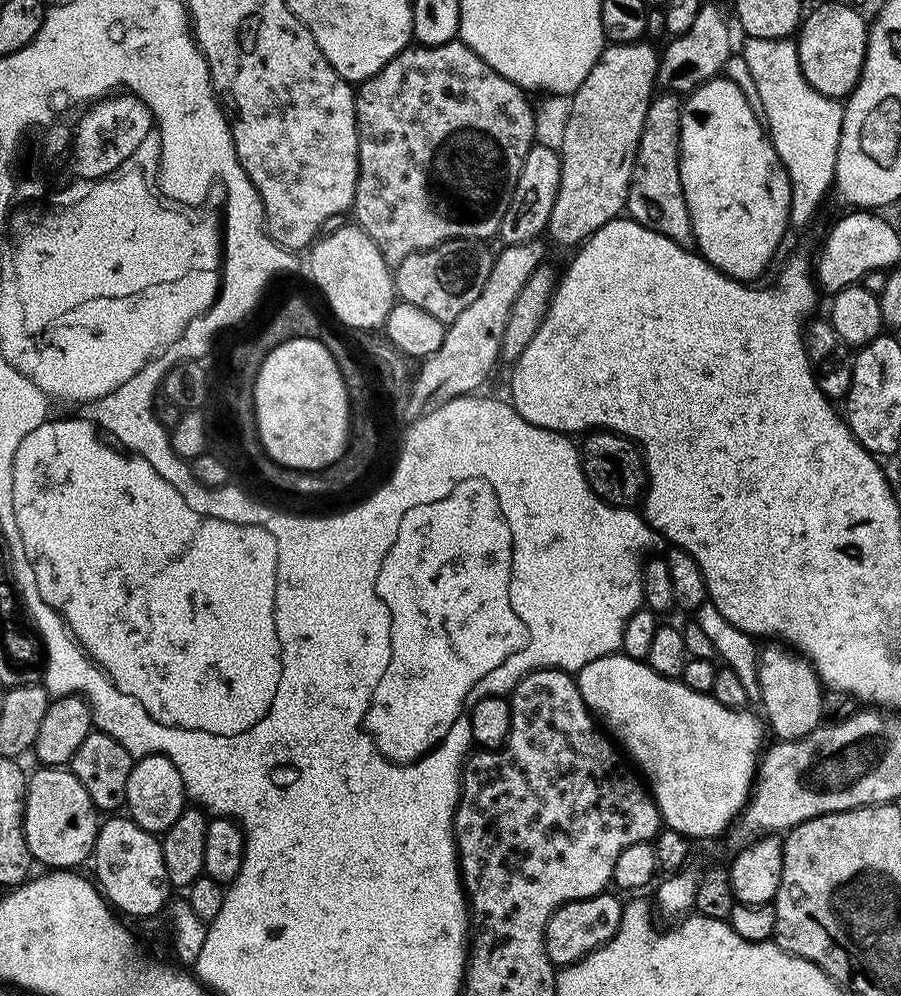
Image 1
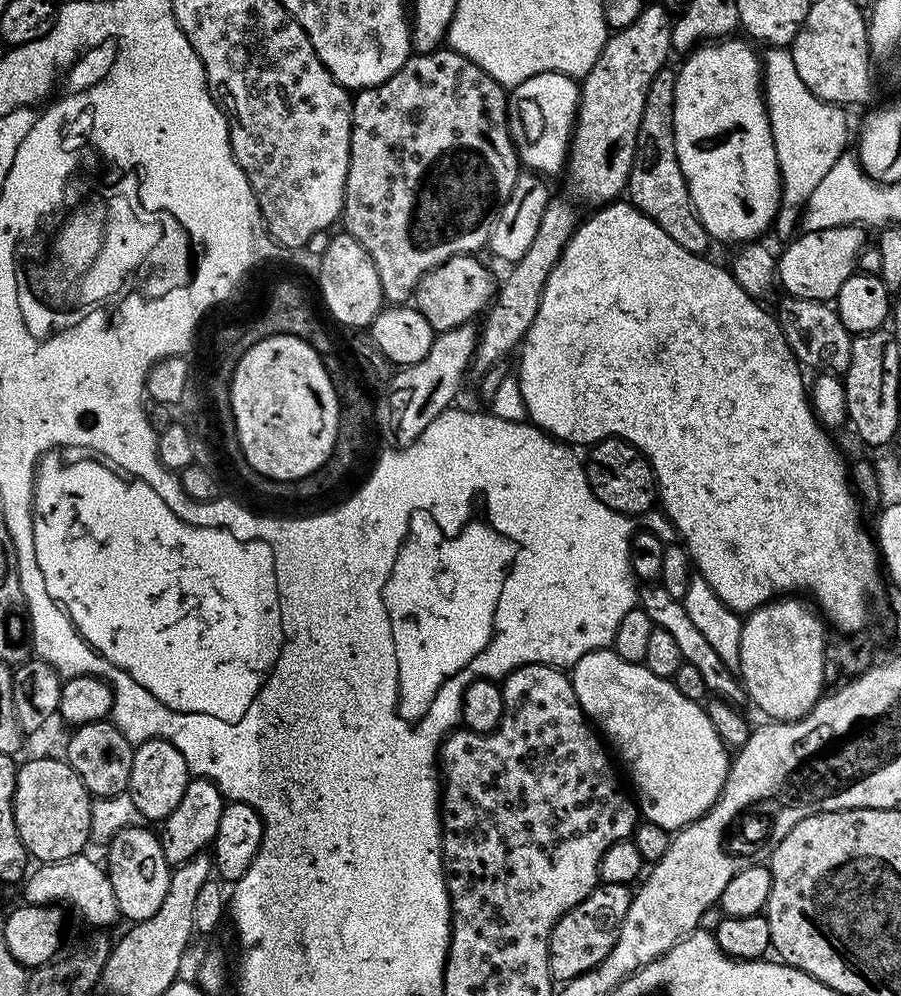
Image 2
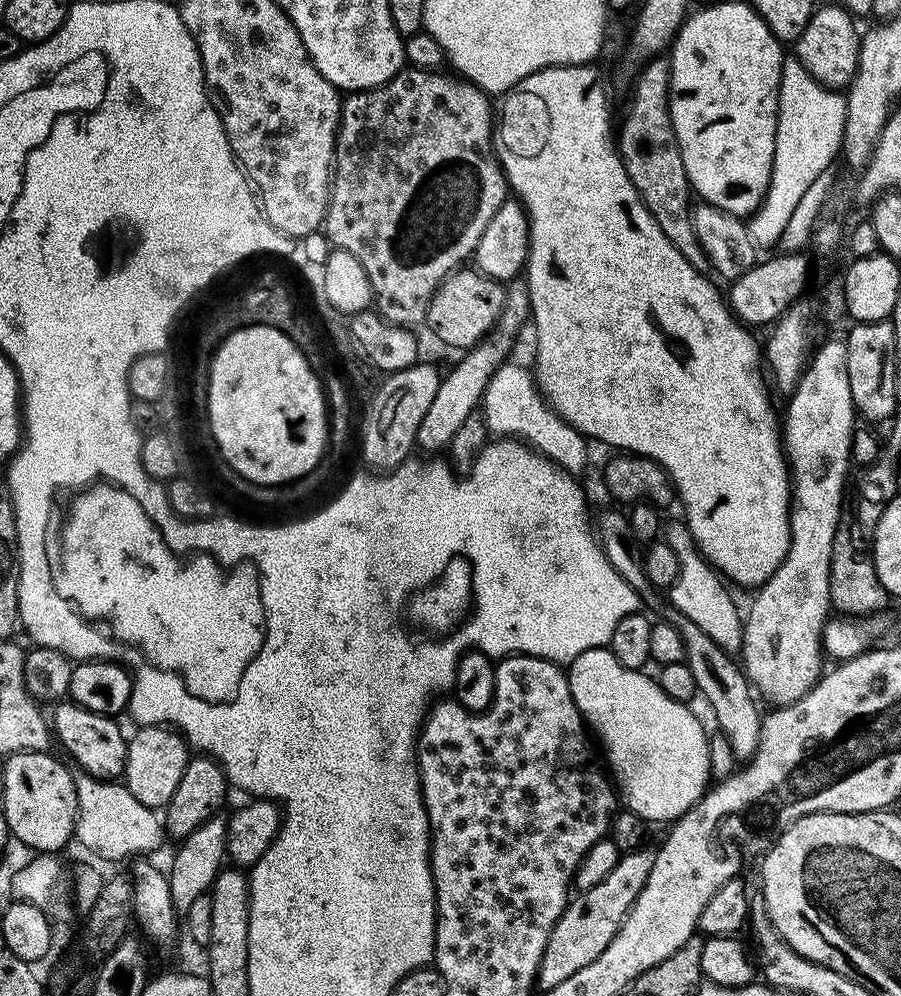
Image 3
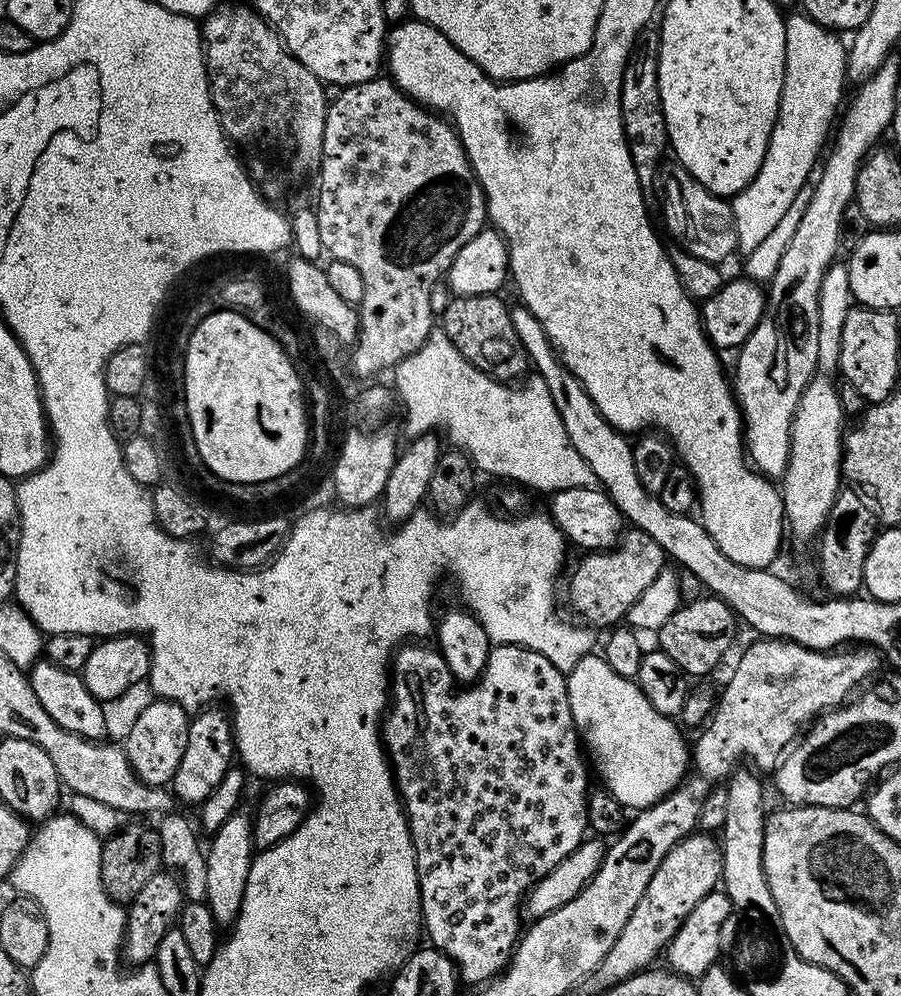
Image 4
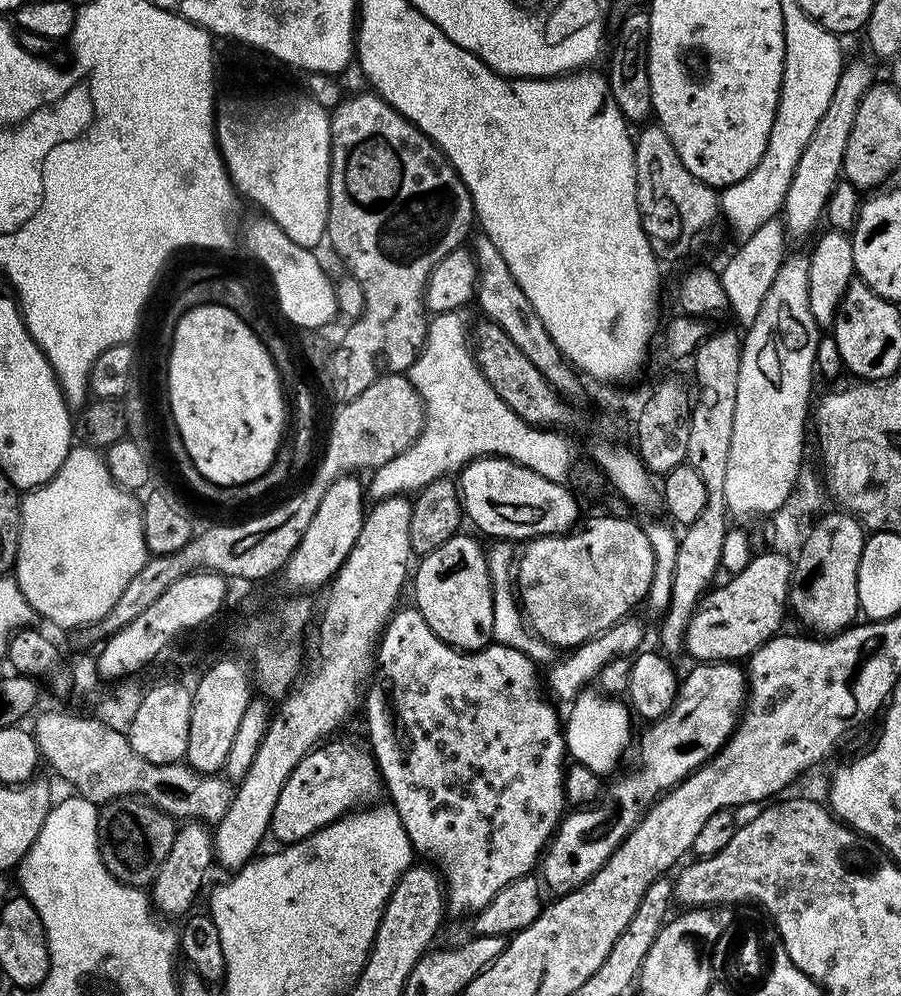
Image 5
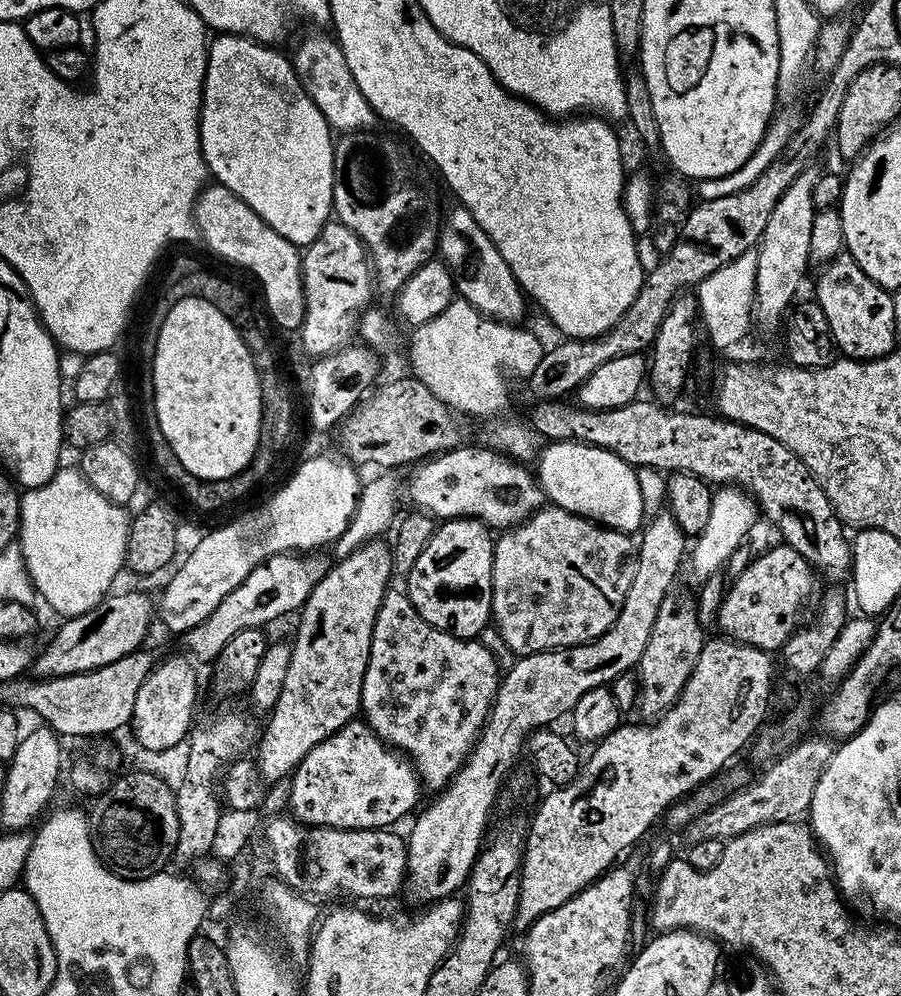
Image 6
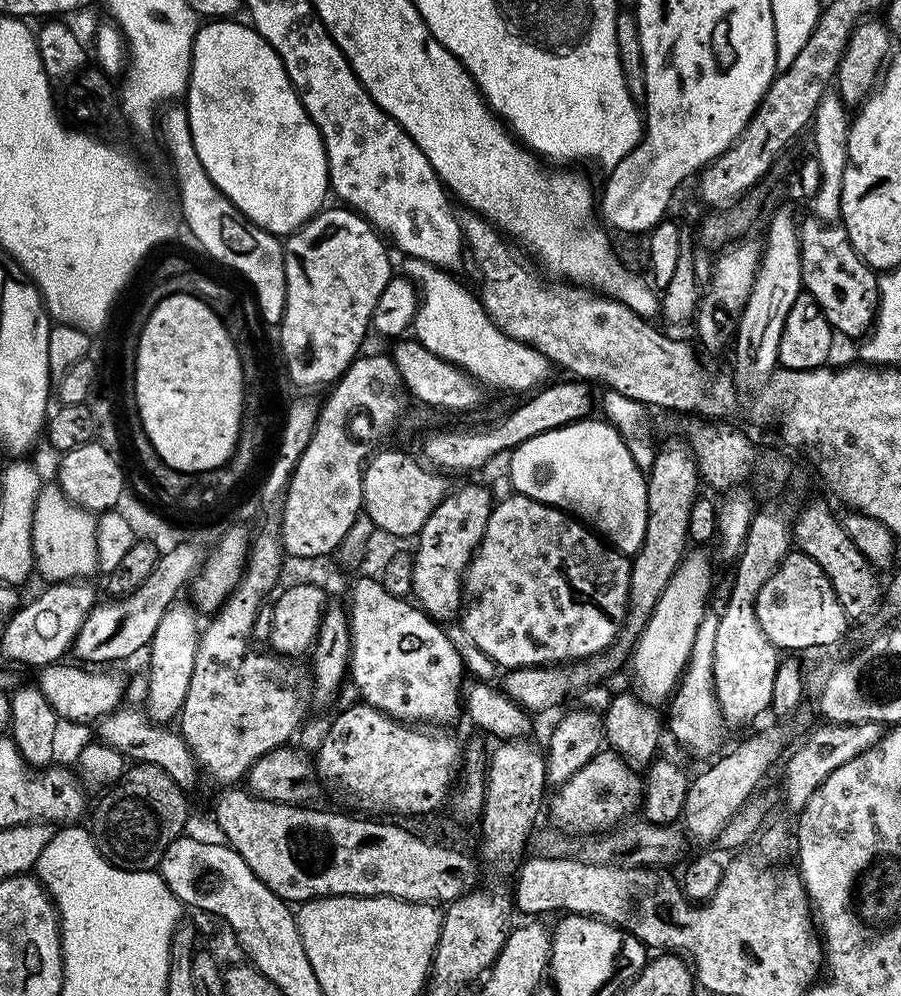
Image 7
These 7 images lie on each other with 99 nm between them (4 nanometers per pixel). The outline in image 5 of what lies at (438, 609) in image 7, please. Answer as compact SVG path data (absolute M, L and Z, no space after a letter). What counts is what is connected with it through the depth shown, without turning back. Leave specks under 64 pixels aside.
M457 534L449 538L448 541L442 542L437 549L430 550L429 553L421 555L418 562L420 565L415 565L414 571L410 576L410 592L412 588L412 596L414 599L415 608L422 614L422 618L426 622L426 626L430 626L430 630L434 630L434 634L438 634L438 638L442 638L442 642L446 642L452 648L459 648L462 652L480 652L486 645L493 643L494 637L494 598L492 597L492 577L488 575L488 557L486 555L485 545L480 545L475 540L475 535L464 536Z

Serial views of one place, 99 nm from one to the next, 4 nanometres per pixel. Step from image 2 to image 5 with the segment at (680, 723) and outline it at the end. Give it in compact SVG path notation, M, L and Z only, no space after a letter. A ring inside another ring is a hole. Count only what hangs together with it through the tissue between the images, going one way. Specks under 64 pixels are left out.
M585 690L571 701L572 713L566 716L566 723L563 725L564 743L567 755L575 763L588 767L604 778L621 767L619 766L620 759L623 758L628 743L630 743L629 748L633 743L632 720L634 721L634 716L623 699L613 698L600 690L592 691ZM607 772L612 773L607 774Z

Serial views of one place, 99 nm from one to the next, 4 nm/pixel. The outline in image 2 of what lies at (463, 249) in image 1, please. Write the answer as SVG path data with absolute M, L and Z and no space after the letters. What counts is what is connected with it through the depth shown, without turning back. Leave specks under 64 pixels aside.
M476 254L455 256L421 278L414 293L414 304L426 318L426 322L430 322L433 333L439 334L473 323L477 319L475 316L479 317L492 303L498 284L495 279L492 281L491 270L480 258Z

